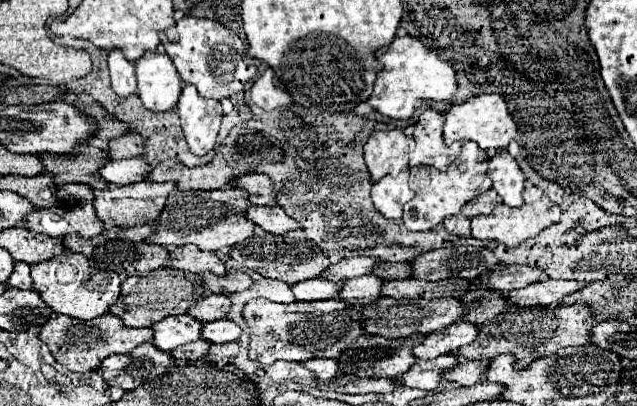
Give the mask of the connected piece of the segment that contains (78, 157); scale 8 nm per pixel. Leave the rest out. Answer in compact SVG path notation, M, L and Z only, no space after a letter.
M92 144L78 146L72 154L42 154L42 162L46 172L54 174L56 184L90 184L96 190L106 190L106 182L98 176L98 168L110 162L106 150L96 148Z

